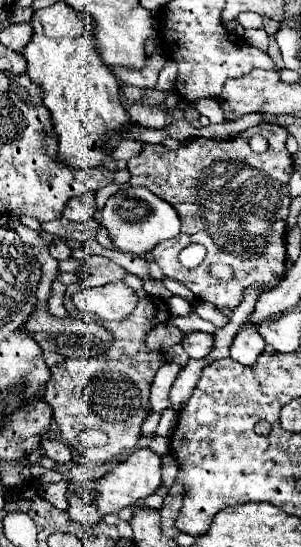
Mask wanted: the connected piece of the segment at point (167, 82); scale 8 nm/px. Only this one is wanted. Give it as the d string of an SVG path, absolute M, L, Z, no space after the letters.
M166 58L166 64L164 64L164 68L162 68L160 76L158 76L158 84L156 84L156 86L158 86L160 90L164 90L164 92L174 90L176 72L178 72L178 62L174 62L174 60Z

